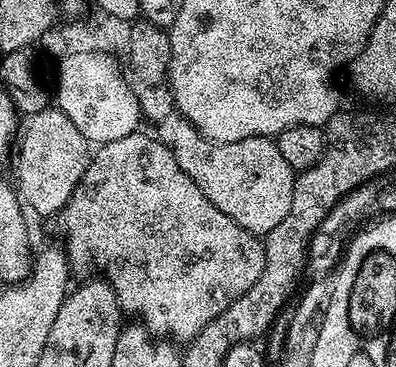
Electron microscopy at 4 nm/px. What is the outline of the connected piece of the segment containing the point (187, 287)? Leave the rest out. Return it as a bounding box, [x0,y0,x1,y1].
[58,130,266,342]

